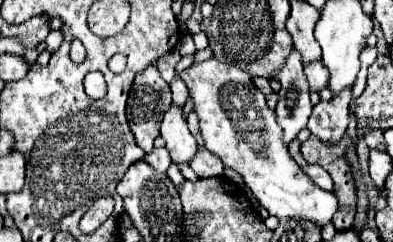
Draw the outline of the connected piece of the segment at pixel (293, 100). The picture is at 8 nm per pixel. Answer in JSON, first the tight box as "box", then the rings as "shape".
{"box":[273,51,311,143],"shape":[[[291,51],[281,71],[273,77],[281,83],[279,103],[277,103],[277,123],[285,131],[285,143],[297,137],[297,133],[307,125],[311,115],[311,101],[309,101],[309,87],[307,77],[303,73],[303,63],[299,59],[299,51]]]}

